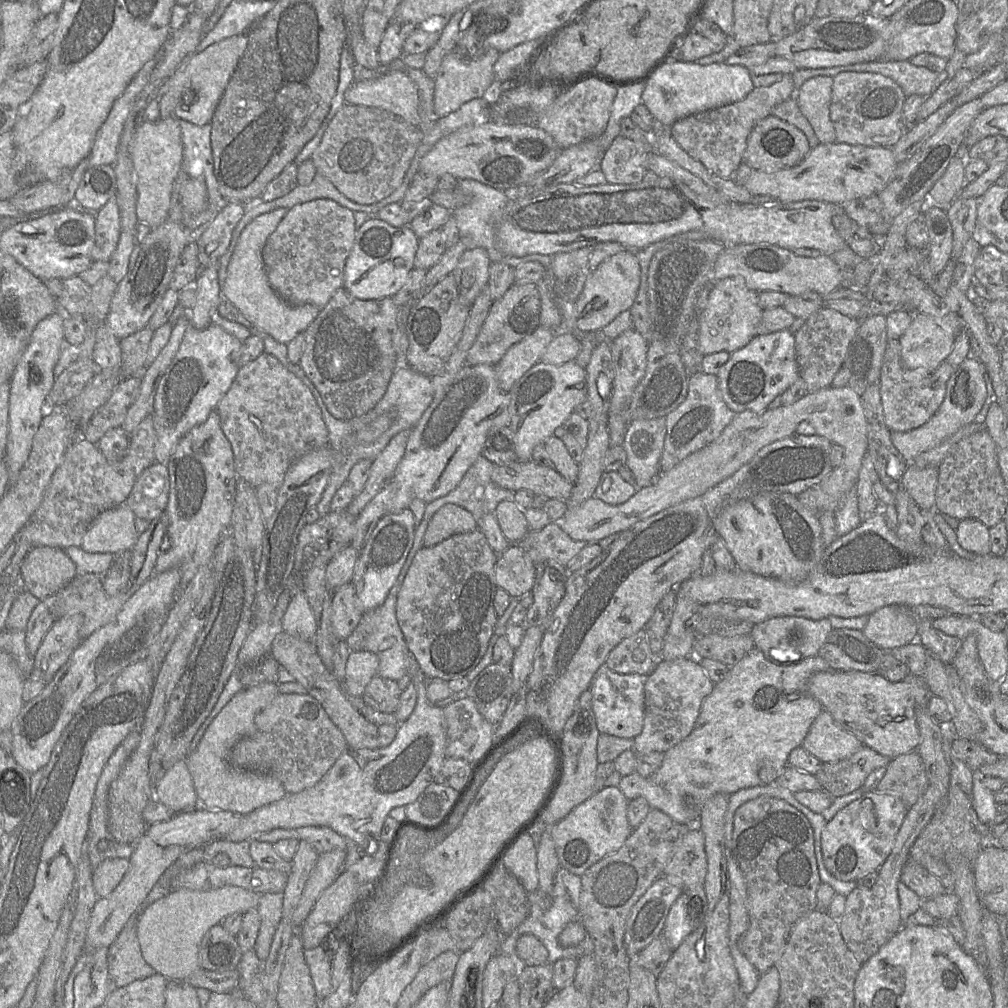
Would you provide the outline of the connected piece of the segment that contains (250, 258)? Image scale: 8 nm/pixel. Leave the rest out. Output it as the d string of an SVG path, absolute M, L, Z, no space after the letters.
M277 208L261 214L242 230L230 258L221 291L222 296L228 299L255 328L284 344L288 344L295 336L304 332L321 311L311 304L294 306L287 303L273 290L267 279L262 249L288 210Z

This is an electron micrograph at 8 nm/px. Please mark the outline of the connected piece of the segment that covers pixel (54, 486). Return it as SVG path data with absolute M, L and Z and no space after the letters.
M149 415L130 435L130 445L120 462L109 462L98 446L85 438L74 442L54 472L40 506L13 540L16 549L9 566L10 571L19 572L25 556L38 546L62 549L81 547L92 522L102 512L126 503L138 477L147 467L156 463L156 440L153 420Z

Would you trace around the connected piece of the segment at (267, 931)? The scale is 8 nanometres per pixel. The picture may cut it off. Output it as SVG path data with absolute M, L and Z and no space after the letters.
M284 892L259 894L258 912L261 919L254 949L257 957L264 961L274 938L276 929L282 919Z

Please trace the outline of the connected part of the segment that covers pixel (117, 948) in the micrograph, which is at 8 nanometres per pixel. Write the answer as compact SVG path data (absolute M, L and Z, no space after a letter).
M140 907L128 919L115 941L108 947L108 974L113 989L157 973L144 960L137 938L137 919L144 908Z

